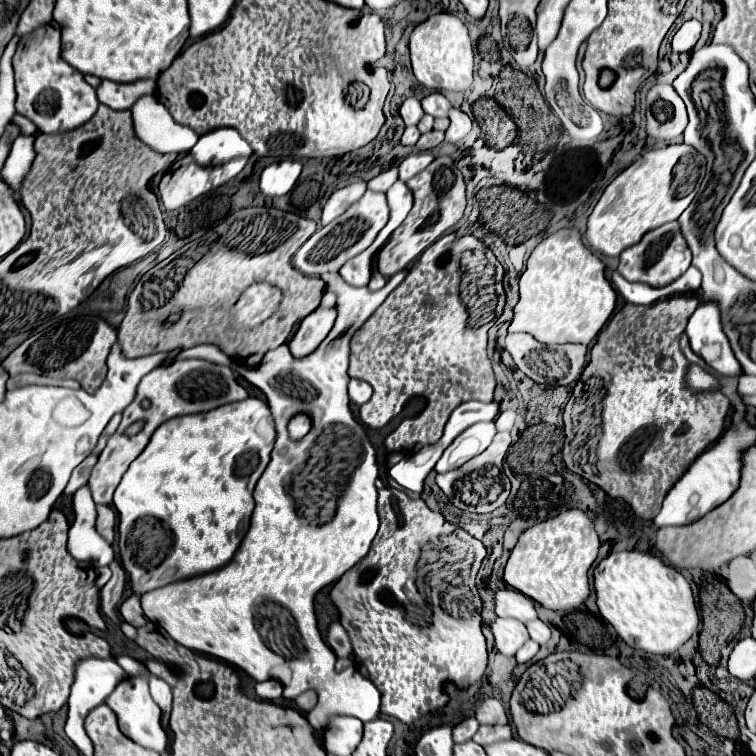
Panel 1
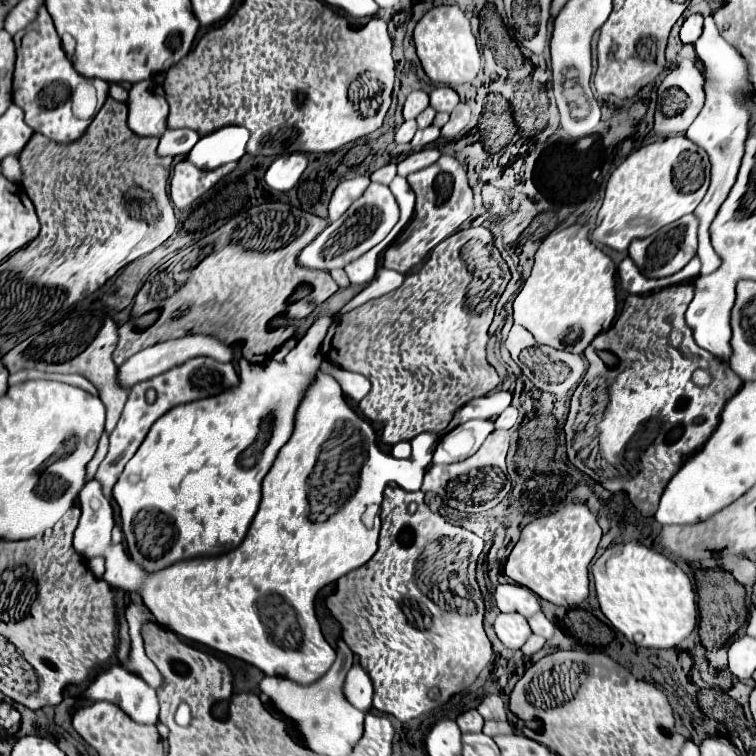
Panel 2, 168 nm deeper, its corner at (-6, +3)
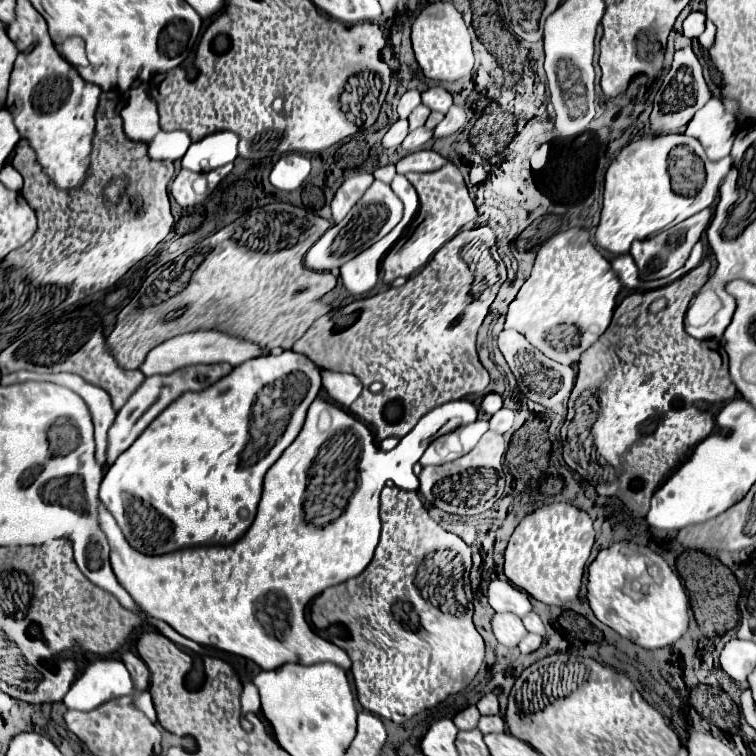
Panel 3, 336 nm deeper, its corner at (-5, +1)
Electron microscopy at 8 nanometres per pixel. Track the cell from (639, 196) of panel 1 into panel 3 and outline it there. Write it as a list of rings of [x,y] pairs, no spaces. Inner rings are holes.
[[[662,134],[630,142],[622,148],[606,172],[604,206],[594,234],[600,248],[612,254],[626,254],[634,240],[646,240],[670,226],[676,226],[716,200],[718,186],[702,186],[702,190],[694,196],[674,194],[668,176],[668,154],[680,144],[684,144],[682,134]]]

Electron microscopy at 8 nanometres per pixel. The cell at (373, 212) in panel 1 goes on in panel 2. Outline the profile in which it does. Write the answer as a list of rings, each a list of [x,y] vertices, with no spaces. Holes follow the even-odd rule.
[[[371,182],[371,186],[363,192],[363,196],[351,204],[351,208],[333,224],[329,224],[309,246],[303,248],[299,254],[299,264],[305,268],[315,270],[333,270],[333,268],[345,268],[349,262],[371,250],[375,244],[379,244],[391,228],[399,220],[399,206],[395,196],[391,194],[389,186]]]

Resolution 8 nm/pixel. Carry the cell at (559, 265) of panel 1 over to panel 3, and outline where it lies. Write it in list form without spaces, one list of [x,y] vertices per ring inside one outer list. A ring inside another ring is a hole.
[[[570,228],[558,232],[540,246],[530,278],[508,306],[506,328],[514,328],[524,334],[524,338],[532,346],[540,348],[540,352],[544,352],[548,358],[560,364],[574,364],[578,362],[580,354],[610,326],[620,288],[622,284],[616,272],[612,270],[610,262],[594,248],[588,230]],[[558,324],[580,328],[580,338],[574,338],[574,348],[564,348],[560,352],[552,346],[546,348],[546,334]]]

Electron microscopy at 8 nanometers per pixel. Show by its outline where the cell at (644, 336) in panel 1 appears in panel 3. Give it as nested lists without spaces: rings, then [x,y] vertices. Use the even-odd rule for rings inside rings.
[[[704,260],[698,268],[690,270],[686,276],[678,278],[676,282],[650,290],[650,292],[634,292],[626,296],[620,306],[614,310],[614,318],[610,328],[602,334],[602,338],[596,340],[598,348],[606,348],[606,360],[608,360],[608,372],[602,386],[602,396],[598,396],[600,402],[600,414],[592,428],[594,446],[598,456],[610,464],[618,478],[618,498],[630,508],[630,512],[638,518],[644,518],[650,508],[650,498],[656,492],[656,488],[668,478],[668,474],[680,464],[680,456],[690,452],[698,442],[702,442],[706,436],[714,430],[714,414],[722,406],[722,402],[736,398],[734,382],[728,374],[726,364],[726,352],[722,354],[720,344],[716,342],[700,342],[686,334],[684,330],[684,314],[688,310],[688,304],[692,296],[704,286],[708,280],[710,262]],[[658,298],[666,300],[666,308],[658,314],[650,314],[650,304]],[[640,480],[642,486],[638,490],[632,488],[632,482]]]

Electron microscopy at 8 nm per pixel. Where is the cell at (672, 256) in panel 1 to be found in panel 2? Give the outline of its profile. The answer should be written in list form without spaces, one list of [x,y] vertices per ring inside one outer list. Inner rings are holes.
[[[687,214],[687,216],[671,222],[671,226],[663,226],[663,230],[651,234],[651,238],[641,238],[641,240],[631,242],[629,256],[637,264],[641,274],[647,278],[671,276],[675,272],[679,272],[697,254],[697,226],[699,226],[699,222],[697,222],[695,214]]]

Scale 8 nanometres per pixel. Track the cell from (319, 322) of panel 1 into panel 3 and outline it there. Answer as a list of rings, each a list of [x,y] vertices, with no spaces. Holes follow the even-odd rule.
[[[284,350],[280,356],[270,354],[246,360],[236,366],[230,376],[224,376],[222,382],[210,386],[210,390],[186,392],[186,396],[170,404],[106,470],[100,484],[100,500],[116,518],[130,546],[142,554],[162,556],[194,546],[230,546],[240,540],[254,522],[264,474],[302,430],[306,410],[318,392],[320,368],[304,354]],[[272,422],[276,422],[274,428],[264,426]]]

